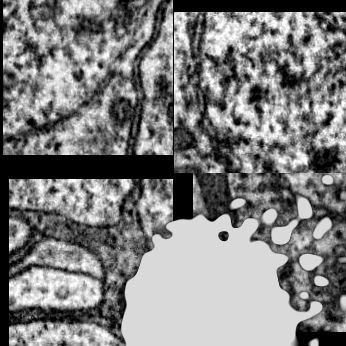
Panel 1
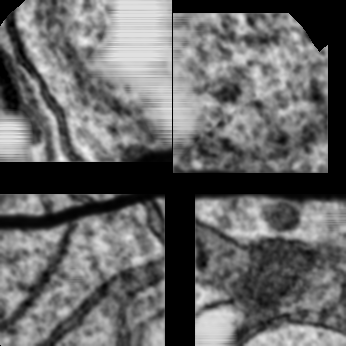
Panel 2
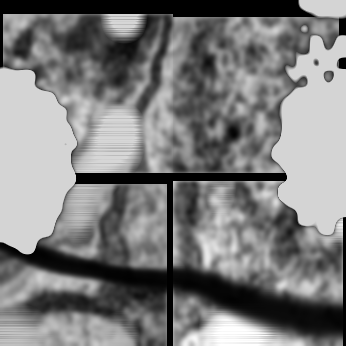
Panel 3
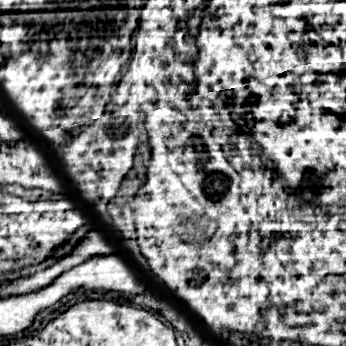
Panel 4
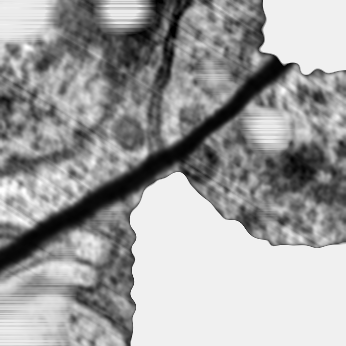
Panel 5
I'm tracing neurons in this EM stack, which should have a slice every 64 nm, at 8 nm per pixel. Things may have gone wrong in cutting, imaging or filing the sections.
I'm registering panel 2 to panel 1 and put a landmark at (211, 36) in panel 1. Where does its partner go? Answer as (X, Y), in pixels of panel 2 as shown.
(79, 57)

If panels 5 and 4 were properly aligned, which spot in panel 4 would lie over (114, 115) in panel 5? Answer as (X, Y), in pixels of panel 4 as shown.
(68, 115)

